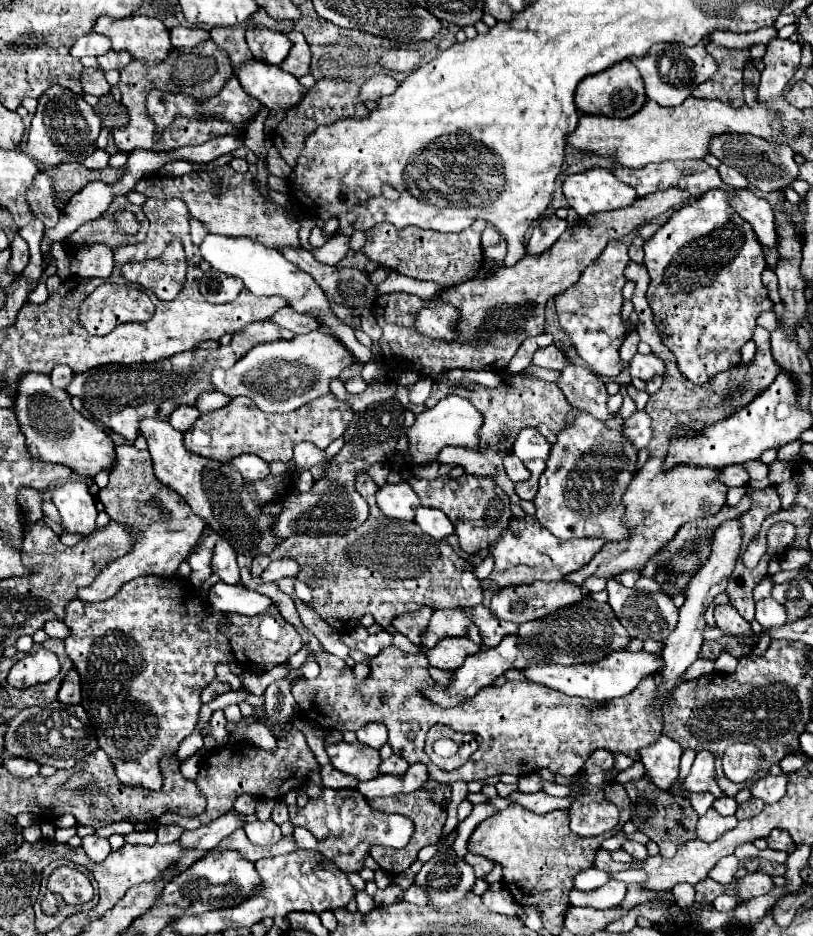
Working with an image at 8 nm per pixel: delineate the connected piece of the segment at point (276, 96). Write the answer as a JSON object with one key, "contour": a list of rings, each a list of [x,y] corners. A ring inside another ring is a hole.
{"contour":[[[257,58],[235,66],[235,76],[249,96],[257,98],[263,106],[275,112],[289,110],[291,106],[299,104],[303,94],[307,92],[293,74],[287,74],[279,66],[267,64]]]}

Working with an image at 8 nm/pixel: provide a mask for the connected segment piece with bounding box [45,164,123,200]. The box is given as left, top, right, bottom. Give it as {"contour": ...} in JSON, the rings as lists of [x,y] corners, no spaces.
{"contour":[[[61,164],[57,168],[45,170],[55,180],[55,192],[69,200],[75,192],[79,192],[87,182],[101,180],[107,184],[113,184],[119,176],[123,176],[123,168],[103,168],[103,170],[87,170],[83,164]]]}

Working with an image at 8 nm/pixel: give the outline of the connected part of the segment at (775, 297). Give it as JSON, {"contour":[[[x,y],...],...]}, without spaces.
{"contour":[[[765,268],[765,272],[763,272],[763,284],[765,284],[765,288],[769,290],[769,296],[771,296],[771,300],[777,304],[777,302],[781,302],[781,296],[779,296],[779,284],[777,284],[777,276],[775,276],[775,272],[771,270],[771,268]]]}

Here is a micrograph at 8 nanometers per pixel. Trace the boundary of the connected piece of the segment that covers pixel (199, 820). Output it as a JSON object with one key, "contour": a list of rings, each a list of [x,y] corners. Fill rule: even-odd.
{"contour":[[[287,726],[289,734],[281,736],[277,740],[277,750],[261,750],[255,748],[253,744],[239,742],[239,744],[227,744],[225,748],[217,748],[207,752],[201,758],[201,770],[197,776],[197,786],[203,788],[203,794],[207,796],[207,808],[199,816],[175,816],[175,814],[163,814],[159,820],[161,824],[179,824],[185,830],[195,830],[203,824],[213,822],[227,810],[233,810],[233,802],[239,794],[249,792],[253,796],[261,798],[281,798],[285,796],[291,788],[301,788],[303,782],[307,780],[309,770],[319,770],[319,764],[311,752],[311,748],[305,742],[305,736],[295,730],[293,726]]]}

